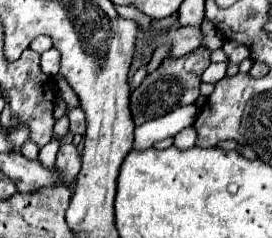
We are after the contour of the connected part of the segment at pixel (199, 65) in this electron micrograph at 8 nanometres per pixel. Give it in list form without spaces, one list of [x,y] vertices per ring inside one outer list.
[[[197,48],[197,50],[189,52],[189,54],[185,54],[185,58],[165,58],[161,62],[161,66],[155,72],[151,72],[149,76],[145,76],[141,86],[131,92],[133,122],[139,126],[145,120],[153,120],[153,118],[159,118],[167,112],[173,112],[179,106],[193,104],[195,98],[199,96],[201,74],[205,72],[205,68],[209,64],[211,64],[209,50],[205,50],[205,48]]]

